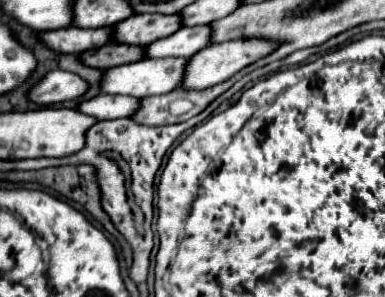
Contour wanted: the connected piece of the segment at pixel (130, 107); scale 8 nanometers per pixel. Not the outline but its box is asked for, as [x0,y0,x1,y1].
[77,95,139,119]

